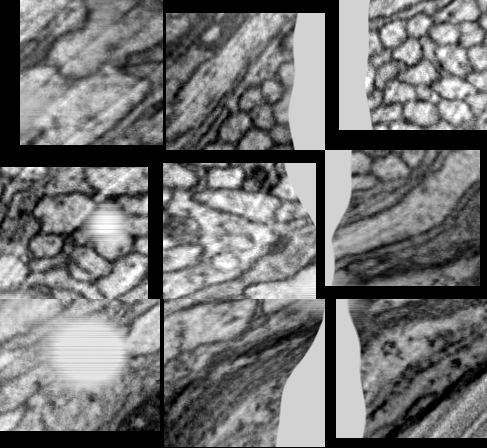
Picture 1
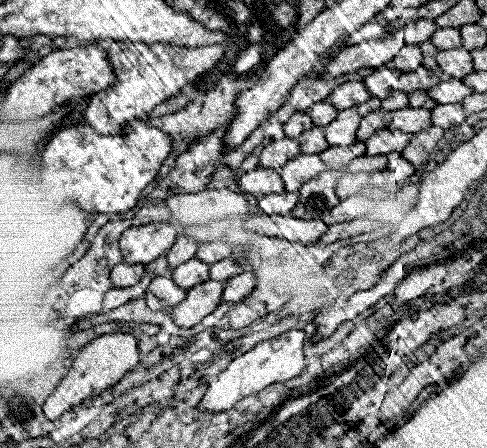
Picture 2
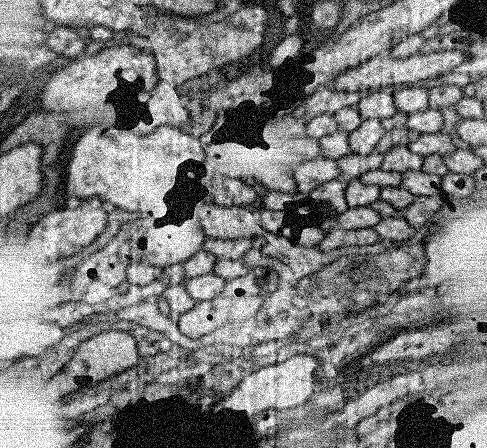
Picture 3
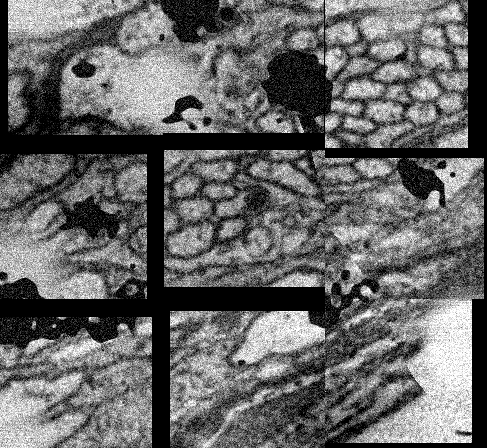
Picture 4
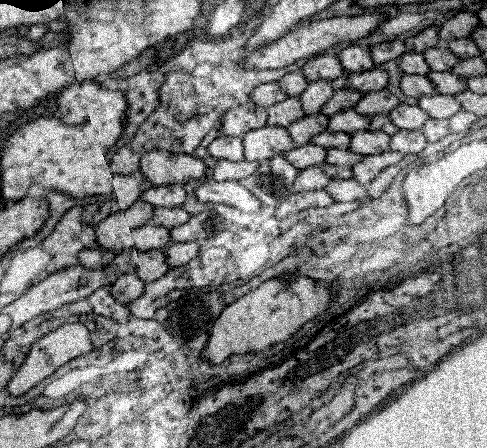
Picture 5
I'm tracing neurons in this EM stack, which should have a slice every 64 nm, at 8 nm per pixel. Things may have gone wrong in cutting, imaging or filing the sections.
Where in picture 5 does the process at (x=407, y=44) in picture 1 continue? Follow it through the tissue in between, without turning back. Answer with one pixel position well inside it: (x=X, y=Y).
(x=365, y=83)

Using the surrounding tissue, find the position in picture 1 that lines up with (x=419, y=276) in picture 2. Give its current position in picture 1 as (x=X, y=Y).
(x=396, y=278)

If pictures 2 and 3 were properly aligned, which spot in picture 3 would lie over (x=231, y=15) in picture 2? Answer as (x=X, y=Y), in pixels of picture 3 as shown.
(x=274, y=7)

